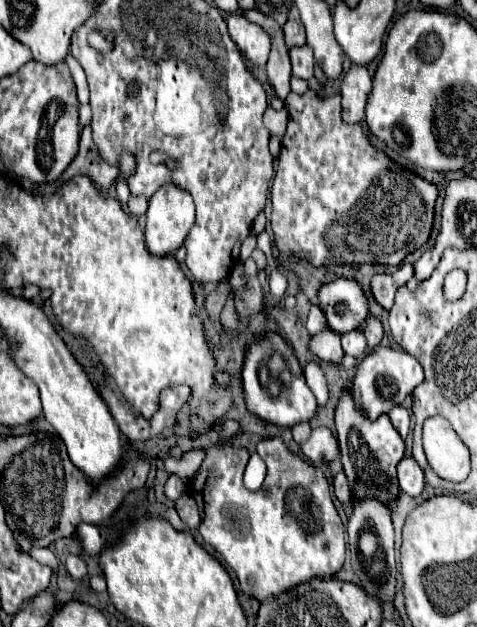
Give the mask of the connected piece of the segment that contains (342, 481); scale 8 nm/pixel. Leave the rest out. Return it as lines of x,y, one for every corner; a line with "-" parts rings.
339,472
333,476
334,492
337,499
346,504
353,504
350,487
344,472

